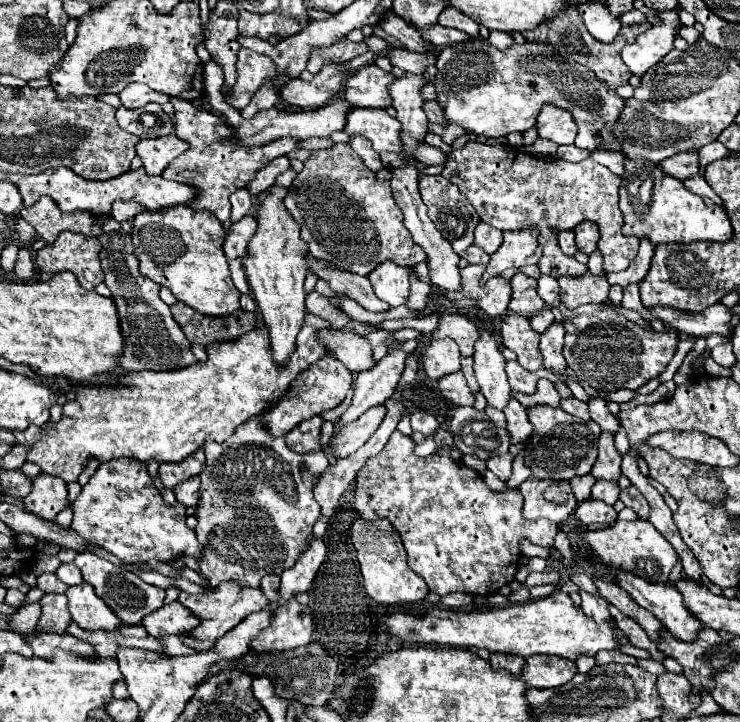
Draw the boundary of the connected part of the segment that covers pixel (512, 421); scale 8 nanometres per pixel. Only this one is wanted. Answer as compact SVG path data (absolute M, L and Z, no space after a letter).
M510 399L510 405L504 409L504 415L506 415L506 421L508 421L506 429L510 433L512 443L526 441L532 433L532 425L528 421L528 413L522 407L522 403L518 399Z

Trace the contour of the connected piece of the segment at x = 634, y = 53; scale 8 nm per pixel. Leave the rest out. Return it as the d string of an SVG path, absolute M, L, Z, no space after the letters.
M662 11L658 17L664 21L662 25L654 25L646 33L642 33L632 45L622 49L622 61L630 69L632 75L644 75L650 67L654 67L666 53L674 47L674 37L678 33L678 11Z

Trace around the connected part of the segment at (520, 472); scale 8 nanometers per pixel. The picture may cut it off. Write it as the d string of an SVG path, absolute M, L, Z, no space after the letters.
M524 451L514 459L514 465L512 465L512 477L510 477L510 481L506 483L506 485L510 485L510 487L518 487L522 481L526 481L526 479L530 477L530 469L524 465L522 457L524 457Z

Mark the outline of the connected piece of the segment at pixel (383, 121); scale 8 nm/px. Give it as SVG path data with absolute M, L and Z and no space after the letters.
M354 107L346 113L346 127L344 131L354 137L362 135L372 141L372 147L378 153L392 151L398 153L400 143L398 143L398 133L400 125L398 119L390 117L386 109L380 107Z

